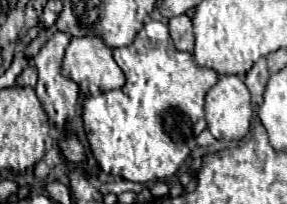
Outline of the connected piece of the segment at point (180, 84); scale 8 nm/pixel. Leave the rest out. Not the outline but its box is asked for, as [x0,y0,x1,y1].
[82,20,218,184]

